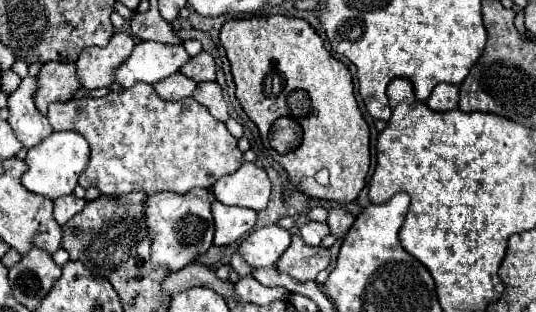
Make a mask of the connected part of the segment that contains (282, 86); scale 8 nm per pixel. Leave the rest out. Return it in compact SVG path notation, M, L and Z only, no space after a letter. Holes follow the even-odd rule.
M261 16L261 18L251 18L251 20L227 20L221 28L219 38L231 62L231 74L237 86L237 92L235 92L237 100L247 112L247 116L259 128L261 140L267 146L273 160L279 162L287 170L291 184L313 200L329 200L341 206L353 202L363 190L367 170L369 170L369 126L363 120L361 110L357 106L357 100L353 94L353 80L351 80L347 66L343 66L339 60L329 56L329 52L323 46L321 36L305 20L299 20L299 18ZM283 116L295 118L303 128L301 146L287 156L279 156L267 144L269 140L267 136L269 136L273 122ZM323 168L329 170L329 184L325 186L315 180L315 174Z

